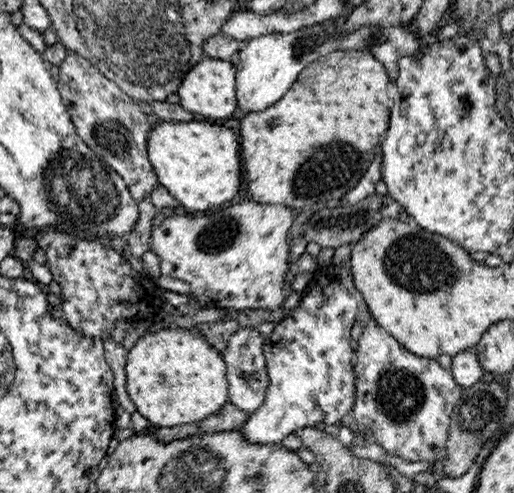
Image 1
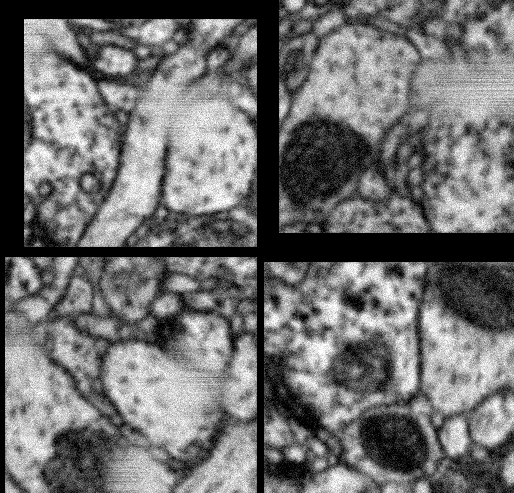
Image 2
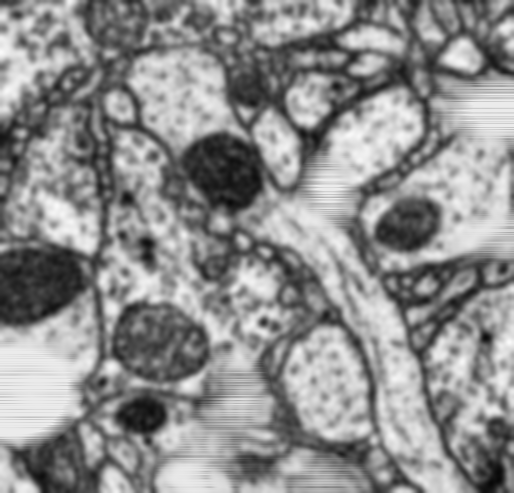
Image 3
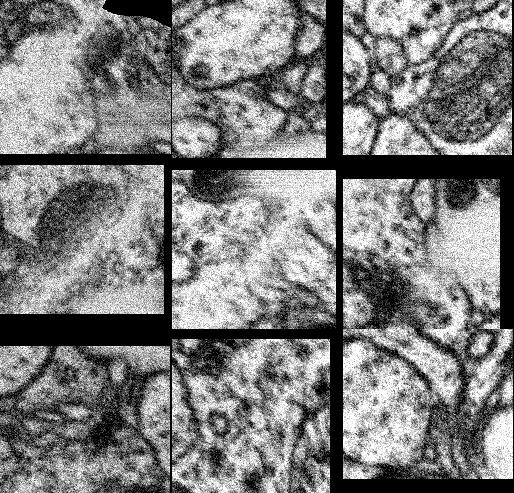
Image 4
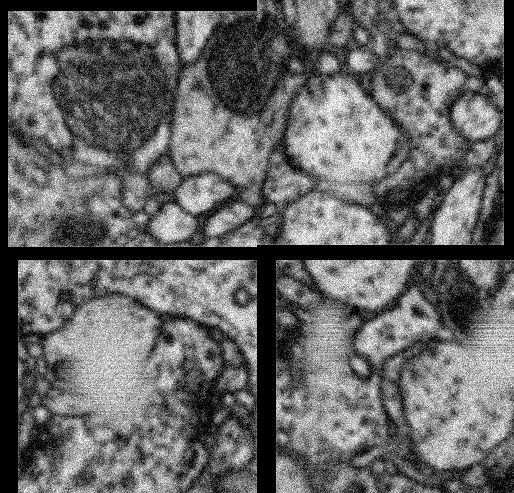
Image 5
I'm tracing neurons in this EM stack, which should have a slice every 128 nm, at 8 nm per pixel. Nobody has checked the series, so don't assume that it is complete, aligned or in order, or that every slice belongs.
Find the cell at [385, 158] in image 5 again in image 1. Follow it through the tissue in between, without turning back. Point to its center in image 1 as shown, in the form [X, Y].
[195, 161]

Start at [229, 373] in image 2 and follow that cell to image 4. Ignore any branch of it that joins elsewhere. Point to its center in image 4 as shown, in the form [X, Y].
[314, 264]

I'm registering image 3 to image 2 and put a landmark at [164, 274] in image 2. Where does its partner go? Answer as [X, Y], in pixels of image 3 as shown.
[349, 24]

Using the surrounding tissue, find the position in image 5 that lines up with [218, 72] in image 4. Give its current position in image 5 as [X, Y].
[395, 127]

